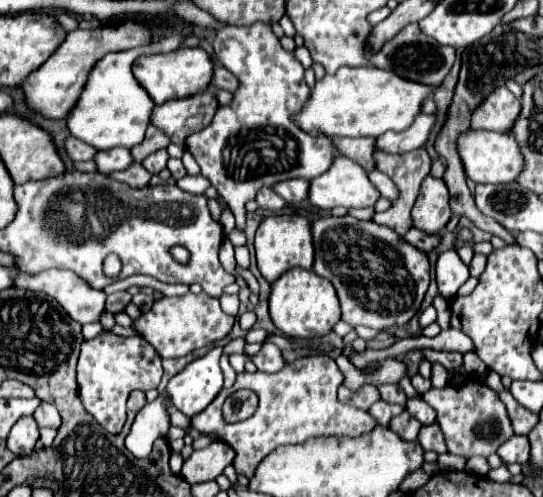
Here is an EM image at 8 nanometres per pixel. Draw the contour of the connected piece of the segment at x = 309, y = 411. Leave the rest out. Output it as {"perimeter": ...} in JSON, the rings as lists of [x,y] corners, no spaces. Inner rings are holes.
{"perimeter":[[[323,353],[287,363],[283,373],[277,375],[245,371],[237,377],[237,383],[231,389],[223,389],[203,413],[193,415],[191,425],[203,433],[215,433],[221,441],[231,445],[231,449],[237,453],[233,467],[237,469],[237,473],[245,473],[247,477],[251,477],[259,461],[281,445],[299,445],[311,437],[359,437],[369,433],[377,425],[373,423],[373,417],[369,417],[367,411],[339,403],[339,385],[341,371],[337,369],[337,363]],[[239,389],[255,391],[259,397],[259,407],[245,421],[225,423],[221,415],[223,401]]]}

